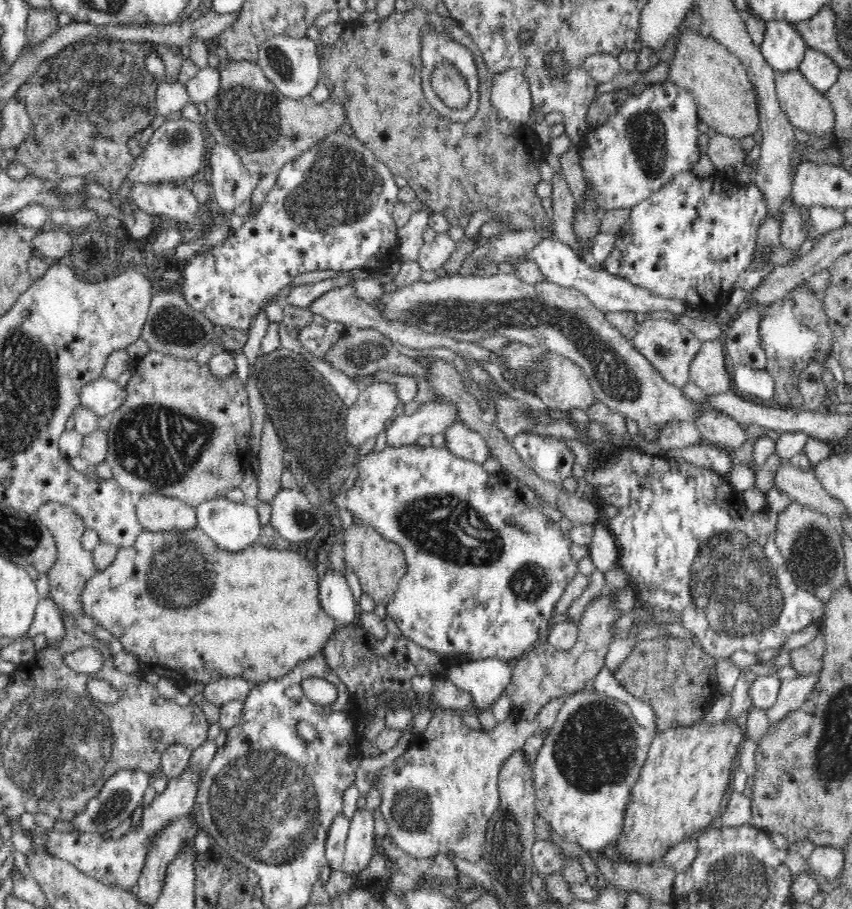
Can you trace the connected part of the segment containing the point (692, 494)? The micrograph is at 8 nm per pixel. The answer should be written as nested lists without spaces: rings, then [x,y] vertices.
[[[627,446],[624,450],[618,450],[616,454],[612,454],[608,460],[598,462],[594,468],[590,468],[586,472],[586,480],[588,480],[588,484],[594,486],[598,498],[602,500],[604,506],[618,508],[618,514],[614,514],[614,518],[608,518],[608,529],[620,549],[618,563],[622,564],[622,569],[634,578],[634,586],[636,586],[638,598],[640,598],[638,601],[664,611],[680,613],[680,617],[682,617],[680,624],[694,634],[696,643],[710,656],[727,659],[733,652],[768,652],[768,648],[780,648],[784,644],[784,640],[791,639],[793,632],[804,632],[804,628],[812,628],[812,624],[818,624],[818,628],[820,628],[826,615],[825,602],[808,592],[806,588],[800,588],[792,578],[784,555],[775,544],[778,513],[771,508],[765,508],[760,512],[748,510],[744,504],[742,493],[737,491],[725,477],[711,469],[692,465],[692,462],[664,460],[658,456],[638,454],[638,450],[637,452],[628,450]]]

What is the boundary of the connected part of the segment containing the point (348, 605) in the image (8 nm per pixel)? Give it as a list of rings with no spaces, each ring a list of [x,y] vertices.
[[[329,566],[324,578],[319,579],[319,599],[322,608],[340,623],[352,623],[354,619],[354,596],[346,577]]]

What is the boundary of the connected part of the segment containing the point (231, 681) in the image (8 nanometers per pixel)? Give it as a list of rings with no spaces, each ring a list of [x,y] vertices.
[[[225,677],[205,685],[203,696],[210,704],[220,707],[228,700],[244,700],[251,686],[252,684],[246,679]]]

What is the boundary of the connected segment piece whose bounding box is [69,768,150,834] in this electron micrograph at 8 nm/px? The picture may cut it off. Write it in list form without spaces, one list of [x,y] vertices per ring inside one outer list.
[[[128,768],[128,770],[113,773],[112,776],[104,780],[100,790],[93,797],[90,797],[88,806],[84,806],[84,812],[77,811],[69,818],[69,821],[78,832],[100,834],[106,831],[111,832],[138,808],[142,798],[144,798],[144,792],[149,786],[149,777],[148,773],[136,768]]]

